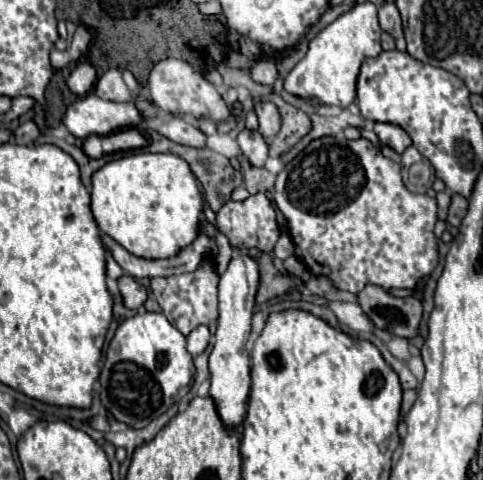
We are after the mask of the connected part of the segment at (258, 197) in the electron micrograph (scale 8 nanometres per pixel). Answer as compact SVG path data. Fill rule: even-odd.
M255 193L249 195L245 201L227 201L219 211L217 211L217 229L229 239L233 249L251 249L257 247L265 253L273 253L273 247L279 239L279 225L277 225L277 213L271 201L267 199L265 193Z

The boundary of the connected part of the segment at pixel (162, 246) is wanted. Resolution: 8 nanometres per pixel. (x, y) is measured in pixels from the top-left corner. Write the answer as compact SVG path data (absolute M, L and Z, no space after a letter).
M133 153L107 161L91 175L91 213L97 227L137 257L173 257L199 235L203 197L189 165L173 153Z

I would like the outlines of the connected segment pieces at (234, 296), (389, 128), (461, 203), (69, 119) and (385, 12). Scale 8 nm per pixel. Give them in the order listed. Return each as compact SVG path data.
M241 255L233 257L227 271L219 281L219 325L215 331L213 351L209 355L209 371L211 371L211 387L209 397L213 399L219 419L227 429L237 429L245 417L245 401L249 397L249 353L245 351L245 343L251 335L251 317L253 317L253 297L259 285L259 269L257 261Z
M375 123L373 129L375 129L379 141L389 145L397 153L403 153L411 145L409 135L399 125L393 125L393 123Z
M453 195L451 199L451 207L449 207L449 215L447 215L447 223L459 227L459 223L463 221L467 213L467 199L461 195Z
M95 93L79 97L73 105L67 107L63 117L63 125L67 127L67 131L79 139L85 139L87 135L109 135L129 125L137 127L139 123L141 115L137 113L133 101L101 101Z
M385 3L379 7L379 25L383 31L395 37L397 49L405 51L405 39L403 39L403 27L401 27L401 17L397 13L397 7L393 3Z

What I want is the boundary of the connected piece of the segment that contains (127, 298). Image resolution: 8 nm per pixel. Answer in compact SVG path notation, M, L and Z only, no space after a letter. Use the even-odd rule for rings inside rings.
M123 275L119 279L119 291L123 297L123 305L127 309L139 309L147 299L147 289L139 285L131 275Z

